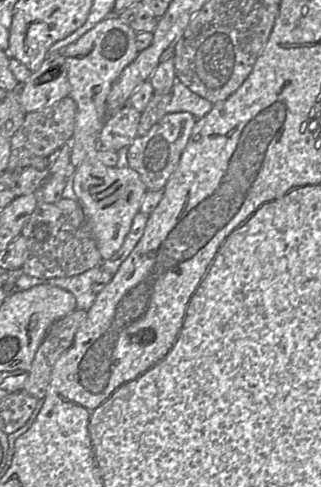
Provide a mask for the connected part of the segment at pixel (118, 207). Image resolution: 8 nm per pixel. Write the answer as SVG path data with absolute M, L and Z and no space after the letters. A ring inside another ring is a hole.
M110 16L58 51L66 61L69 96L77 105L71 137L73 190L88 219L103 260L109 259L121 248L148 191L140 175L132 168L108 167L98 159L98 136L107 118L106 98L115 80L139 53L136 49L136 34L118 16Z

